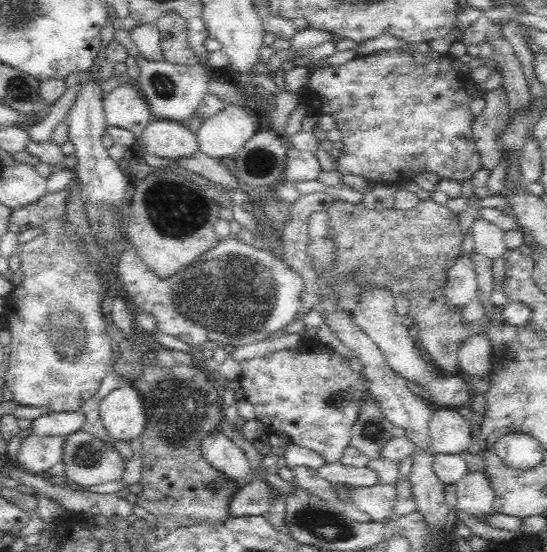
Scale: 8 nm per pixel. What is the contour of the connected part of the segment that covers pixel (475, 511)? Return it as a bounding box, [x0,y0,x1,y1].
[455,472,495,524]

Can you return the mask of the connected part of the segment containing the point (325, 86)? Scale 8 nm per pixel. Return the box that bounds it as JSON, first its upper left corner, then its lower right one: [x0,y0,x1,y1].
[302,45,480,184]

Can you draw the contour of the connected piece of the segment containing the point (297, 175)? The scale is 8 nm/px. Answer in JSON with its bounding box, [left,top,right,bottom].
[285,147,321,185]

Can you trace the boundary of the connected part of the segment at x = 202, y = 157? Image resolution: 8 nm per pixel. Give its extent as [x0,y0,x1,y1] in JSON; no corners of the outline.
[169,149,238,188]

